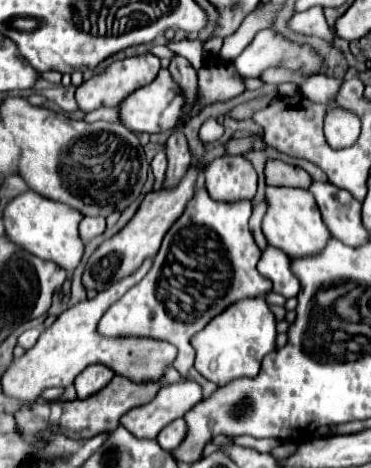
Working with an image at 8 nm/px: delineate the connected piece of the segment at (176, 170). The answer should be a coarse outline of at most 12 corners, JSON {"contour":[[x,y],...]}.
{"contour":[[173,130],[167,140],[169,170],[163,186],[175,186],[191,164],[187,138]]}

